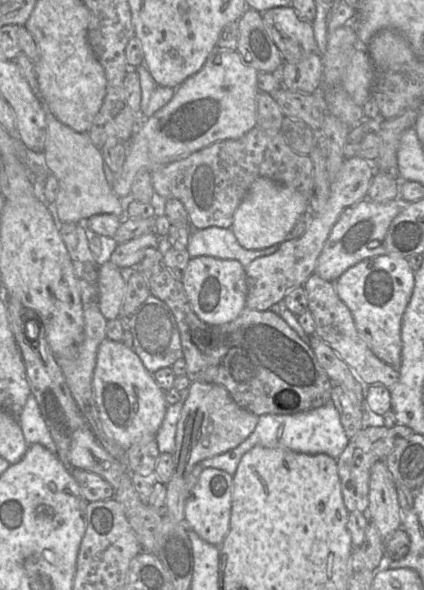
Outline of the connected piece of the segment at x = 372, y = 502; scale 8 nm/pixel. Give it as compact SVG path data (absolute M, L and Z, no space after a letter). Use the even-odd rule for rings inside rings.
M384 460L377 461L371 467L368 518L383 539L402 526L396 484Z

